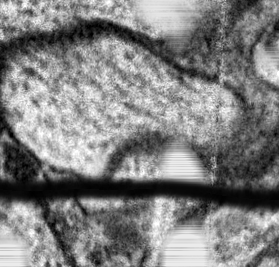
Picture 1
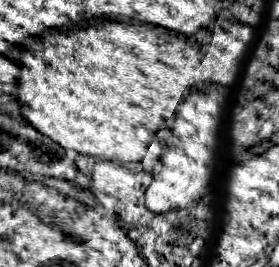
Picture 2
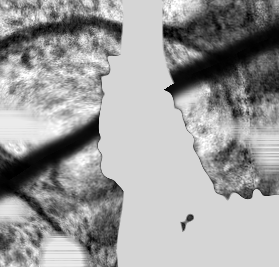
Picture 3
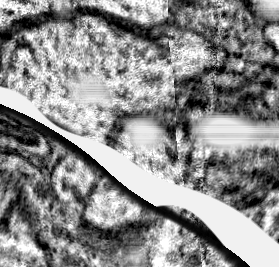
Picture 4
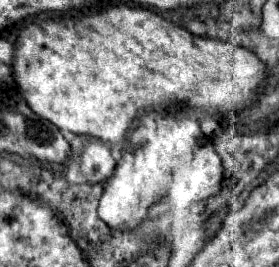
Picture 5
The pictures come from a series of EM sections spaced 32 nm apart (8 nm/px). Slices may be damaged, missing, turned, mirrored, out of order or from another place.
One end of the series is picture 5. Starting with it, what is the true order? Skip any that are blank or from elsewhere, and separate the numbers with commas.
5, 1, 2, 3, 4

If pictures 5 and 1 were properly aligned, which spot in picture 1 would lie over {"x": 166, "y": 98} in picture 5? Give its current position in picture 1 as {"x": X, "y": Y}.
{"x": 149, "y": 138}

